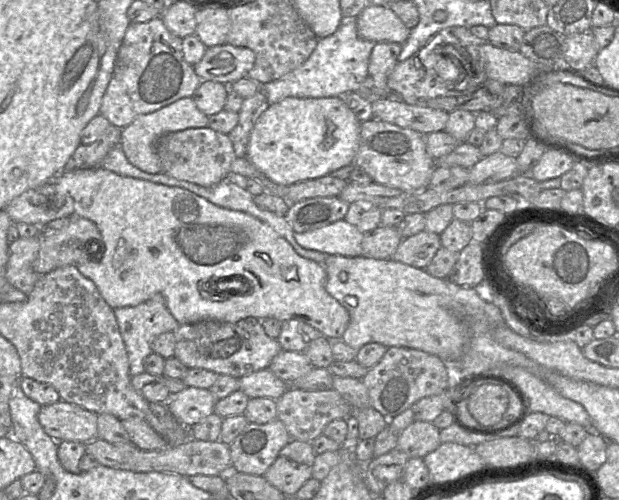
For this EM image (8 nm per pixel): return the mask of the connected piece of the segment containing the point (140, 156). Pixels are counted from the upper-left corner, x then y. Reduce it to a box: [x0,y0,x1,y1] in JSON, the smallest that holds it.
[120,97,208,174]

